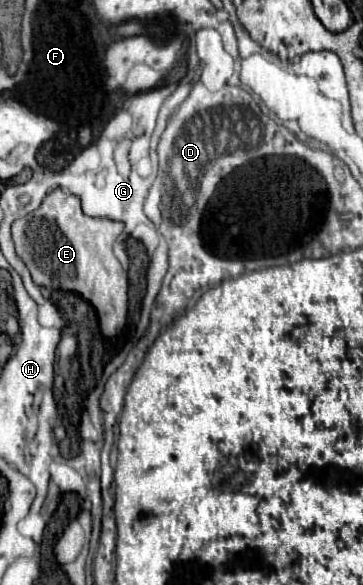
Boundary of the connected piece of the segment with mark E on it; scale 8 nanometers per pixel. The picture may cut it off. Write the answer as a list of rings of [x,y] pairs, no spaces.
[[[60,188],[52,190],[38,210],[16,222],[24,226],[26,254],[22,260],[32,280],[38,286],[78,292],[96,308],[104,338],[118,336],[126,324],[128,278],[112,252],[112,244],[124,230],[122,222],[86,216],[80,208],[80,198]]]

